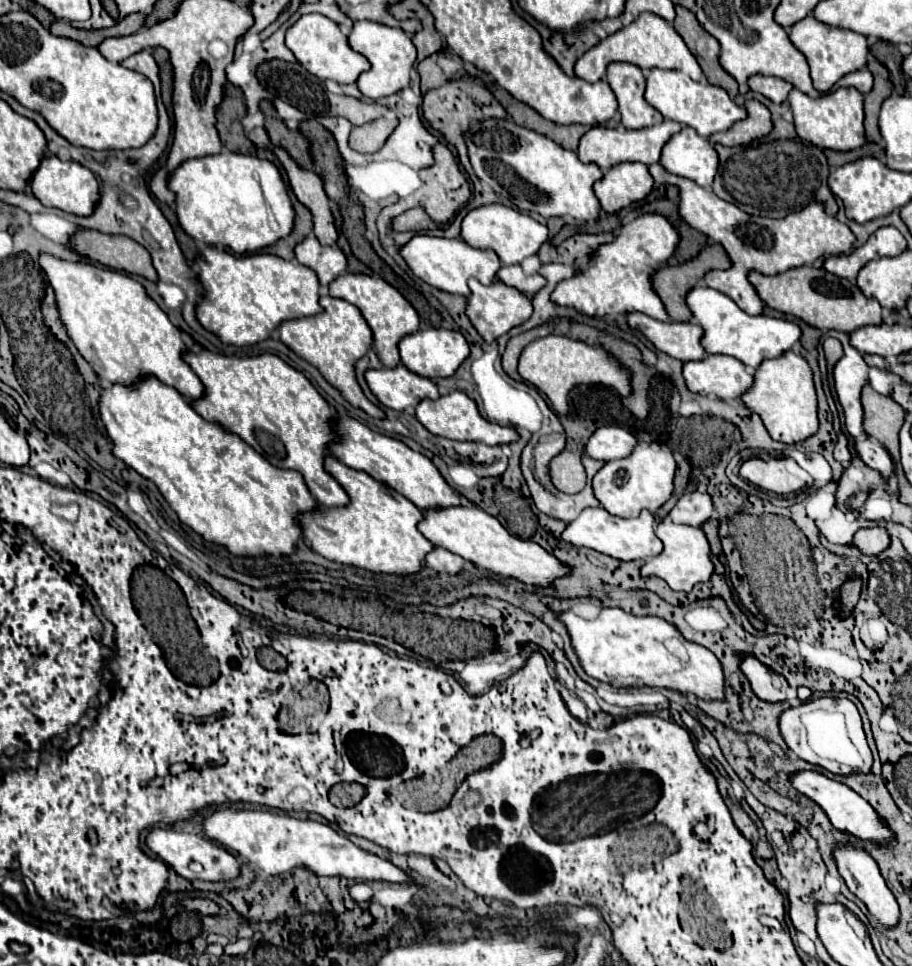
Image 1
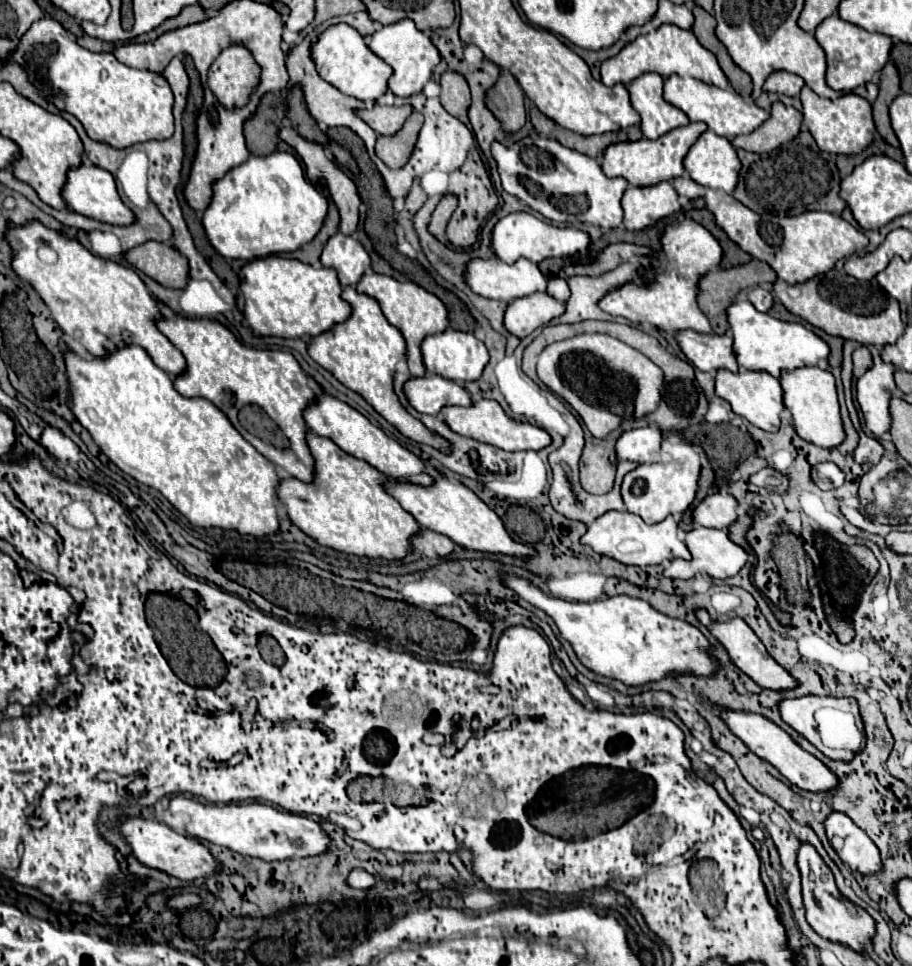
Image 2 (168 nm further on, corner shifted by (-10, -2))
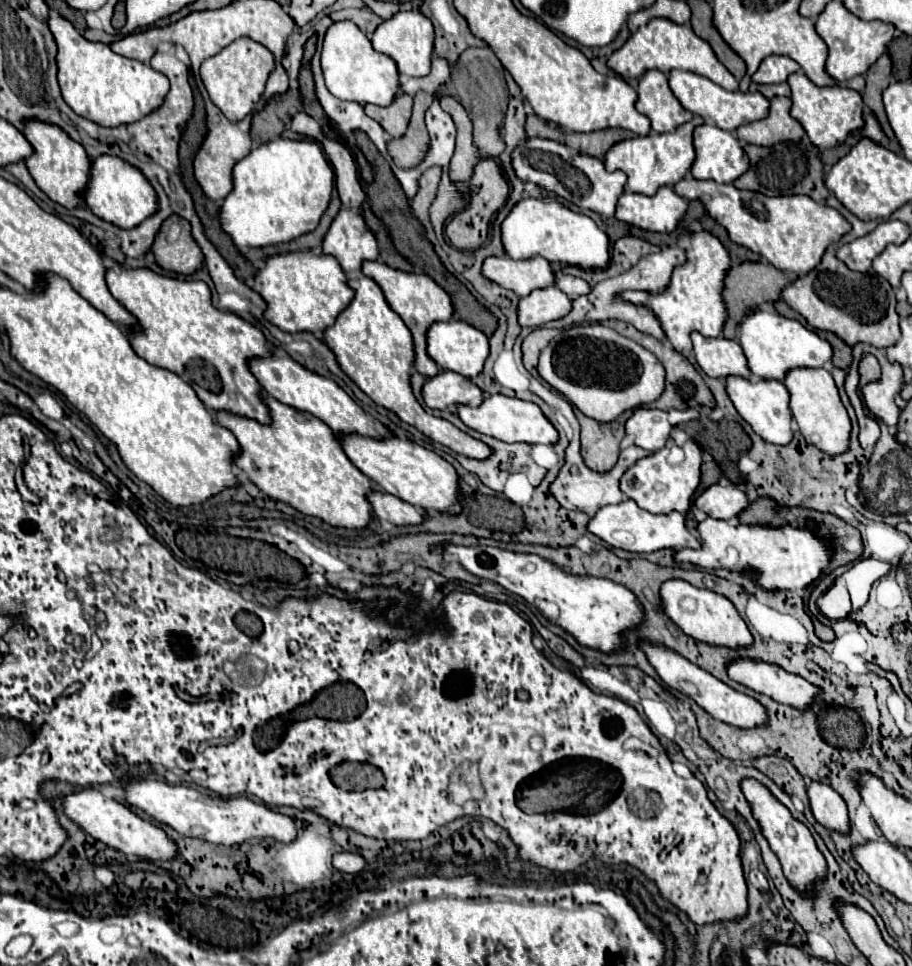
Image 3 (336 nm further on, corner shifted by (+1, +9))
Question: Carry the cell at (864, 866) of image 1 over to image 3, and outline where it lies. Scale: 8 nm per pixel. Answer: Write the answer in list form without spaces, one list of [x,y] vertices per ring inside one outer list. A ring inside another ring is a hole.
[[[811,781],[807,787],[811,811],[817,819],[819,825],[823,825],[827,831],[837,831],[837,833],[849,833],[849,815],[847,815],[847,805],[843,799],[839,799],[839,793],[835,793],[829,785]]]

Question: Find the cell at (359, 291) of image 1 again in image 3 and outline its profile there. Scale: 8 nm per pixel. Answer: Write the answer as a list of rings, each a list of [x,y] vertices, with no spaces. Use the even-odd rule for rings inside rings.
[[[363,261],[363,267],[361,267],[363,275],[371,277],[383,291],[389,307],[403,319],[403,323],[409,327],[411,331],[411,337],[413,337],[413,343],[415,343],[415,369],[425,375],[425,377],[433,377],[439,373],[437,365],[429,359],[425,347],[425,331],[431,323],[435,321],[449,321],[451,315],[453,315],[453,307],[451,307],[451,299],[449,295],[427,275],[421,275],[421,273],[405,273],[405,271],[397,271],[397,269],[391,269],[389,265],[381,263],[381,261]]]

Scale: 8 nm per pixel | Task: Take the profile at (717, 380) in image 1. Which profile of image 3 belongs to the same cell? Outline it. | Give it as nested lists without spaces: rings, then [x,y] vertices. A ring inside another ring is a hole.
[[[729,375],[725,379],[725,389],[729,399],[733,401],[735,409],[739,411],[739,415],[753,427],[753,431],[763,437],[769,443],[775,445],[787,445],[793,437],[791,433],[791,411],[789,411],[789,391],[785,389],[785,385],[777,379],[745,379],[745,377],[735,377]]]

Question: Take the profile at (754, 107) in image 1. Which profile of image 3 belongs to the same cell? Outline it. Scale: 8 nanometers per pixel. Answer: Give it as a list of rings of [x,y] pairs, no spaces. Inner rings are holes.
[[[773,97],[769,115],[759,121],[751,121],[747,125],[741,125],[735,135],[743,143],[753,145],[775,145],[779,141],[799,141],[805,131],[797,119],[789,115],[791,99],[789,97]]]

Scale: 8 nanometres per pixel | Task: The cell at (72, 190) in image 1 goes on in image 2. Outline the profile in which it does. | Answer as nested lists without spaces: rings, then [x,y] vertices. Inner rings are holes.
[[[78,166],[74,170],[70,170],[68,174],[68,182],[64,186],[64,198],[68,202],[68,208],[72,208],[74,212],[88,216],[92,220],[98,222],[106,222],[106,224],[116,224],[116,226],[130,226],[136,222],[134,212],[122,202],[118,188],[116,188],[116,180],[114,176],[98,166]]]

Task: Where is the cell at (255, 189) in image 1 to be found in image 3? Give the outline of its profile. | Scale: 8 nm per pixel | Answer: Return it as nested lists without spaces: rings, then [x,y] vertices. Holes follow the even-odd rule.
[[[275,139],[251,149],[247,157],[235,163],[233,191],[227,195],[227,199],[223,199],[217,213],[217,221],[221,229],[231,237],[237,249],[287,243],[317,227],[321,215],[329,205],[331,193],[333,193],[333,169],[325,159],[323,149],[315,141]]]

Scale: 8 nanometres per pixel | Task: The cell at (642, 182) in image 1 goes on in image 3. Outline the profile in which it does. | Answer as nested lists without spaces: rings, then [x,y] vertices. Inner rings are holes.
[[[659,187],[659,191],[651,197],[625,191],[617,205],[615,217],[619,221],[661,233],[671,233],[687,211],[687,199],[679,197],[671,187]]]

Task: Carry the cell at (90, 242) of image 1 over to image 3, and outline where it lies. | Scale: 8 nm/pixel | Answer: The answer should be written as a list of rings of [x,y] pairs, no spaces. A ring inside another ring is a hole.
[[[179,215],[163,221],[149,251],[165,271],[191,275],[203,267],[203,255],[189,235],[189,223]]]

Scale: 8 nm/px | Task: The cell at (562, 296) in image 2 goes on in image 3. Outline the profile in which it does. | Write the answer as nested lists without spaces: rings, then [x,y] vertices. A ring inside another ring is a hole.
[[[557,273],[555,285],[557,285],[567,297],[571,297],[571,299],[575,299],[575,297],[579,297],[579,295],[585,295],[585,293],[589,293],[589,289],[591,289],[587,281],[579,279],[579,277],[573,277],[573,275],[565,275],[565,273]]]

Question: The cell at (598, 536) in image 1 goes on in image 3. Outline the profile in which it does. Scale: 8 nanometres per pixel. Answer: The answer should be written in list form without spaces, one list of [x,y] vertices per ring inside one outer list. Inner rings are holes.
[[[631,499],[621,501],[617,505],[601,507],[595,513],[595,517],[591,517],[591,521],[587,525],[587,531],[601,537],[611,547],[619,547],[619,549],[633,551],[633,553],[651,553],[651,551],[659,551],[659,549],[683,549],[683,547],[697,549],[701,545],[685,529],[685,517],[681,513],[671,511],[667,515],[653,515],[649,511],[639,509],[637,503],[631,501]]]

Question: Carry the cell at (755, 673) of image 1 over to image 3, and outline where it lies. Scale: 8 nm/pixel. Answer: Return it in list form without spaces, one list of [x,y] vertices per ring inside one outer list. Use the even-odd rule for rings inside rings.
[[[673,579],[661,585],[661,601],[669,619],[675,625],[679,625],[685,635],[693,639],[699,639],[703,643],[715,643],[717,647],[727,647],[727,649],[743,649],[753,643],[753,635],[749,633],[735,605],[719,593],[713,593],[709,589],[697,589],[687,581]]]

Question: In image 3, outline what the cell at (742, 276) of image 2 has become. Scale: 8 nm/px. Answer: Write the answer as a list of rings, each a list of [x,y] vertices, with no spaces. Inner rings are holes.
[[[745,261],[741,265],[733,265],[727,271],[727,279],[723,279],[723,303],[727,307],[727,323],[723,325],[723,335],[733,339],[737,335],[737,325],[745,317],[747,311],[757,307],[757,285],[759,285],[759,305],[777,301],[781,297],[781,289],[789,283],[789,277],[775,269],[767,261]]]

